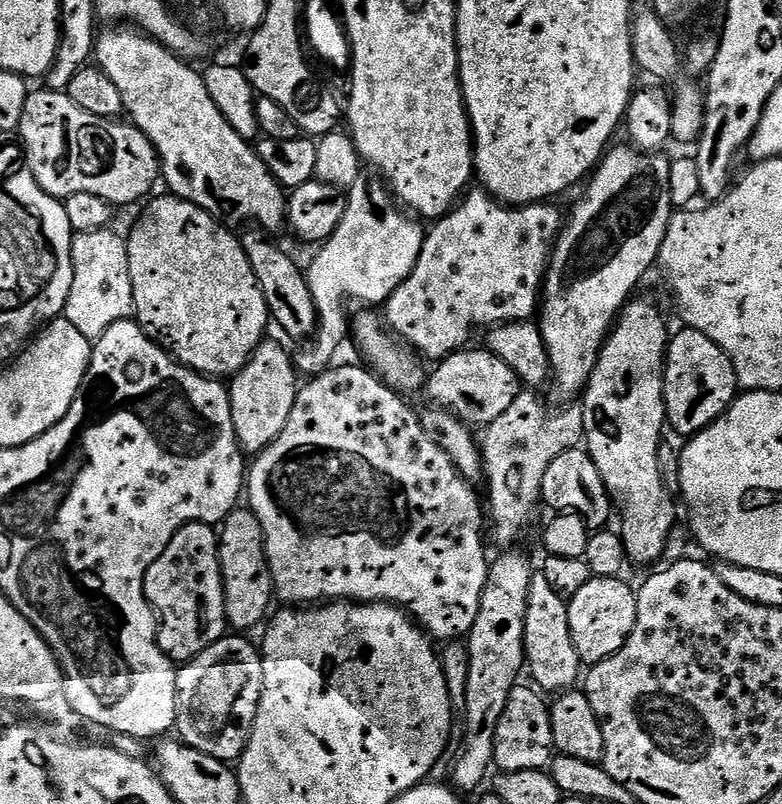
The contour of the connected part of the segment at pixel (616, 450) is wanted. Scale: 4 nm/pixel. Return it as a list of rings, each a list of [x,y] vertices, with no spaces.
[[[639,298],[629,300],[621,310],[612,331],[608,333],[596,368],[582,393],[586,451],[591,456],[594,466],[598,466],[598,474],[602,474],[618,516],[620,512],[618,531],[624,540],[628,559],[633,565],[652,564],[656,559],[659,561],[666,550],[668,535],[678,524],[676,504],[672,501],[673,493],[664,481],[664,475],[658,466],[658,453],[662,443],[660,435],[666,432],[664,366],[669,339],[668,324],[654,301]]]

